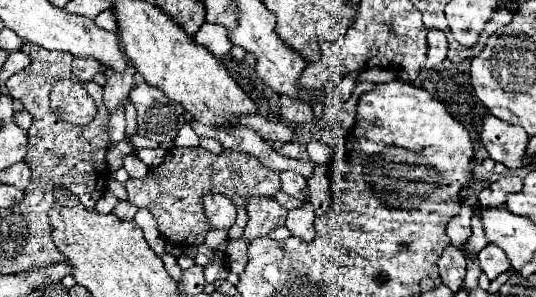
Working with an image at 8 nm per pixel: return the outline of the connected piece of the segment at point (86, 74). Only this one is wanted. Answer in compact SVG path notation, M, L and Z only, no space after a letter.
M74 57L74 61L72 61L72 73L80 81L92 81L94 73L98 73L98 71L100 71L100 65L92 57Z

